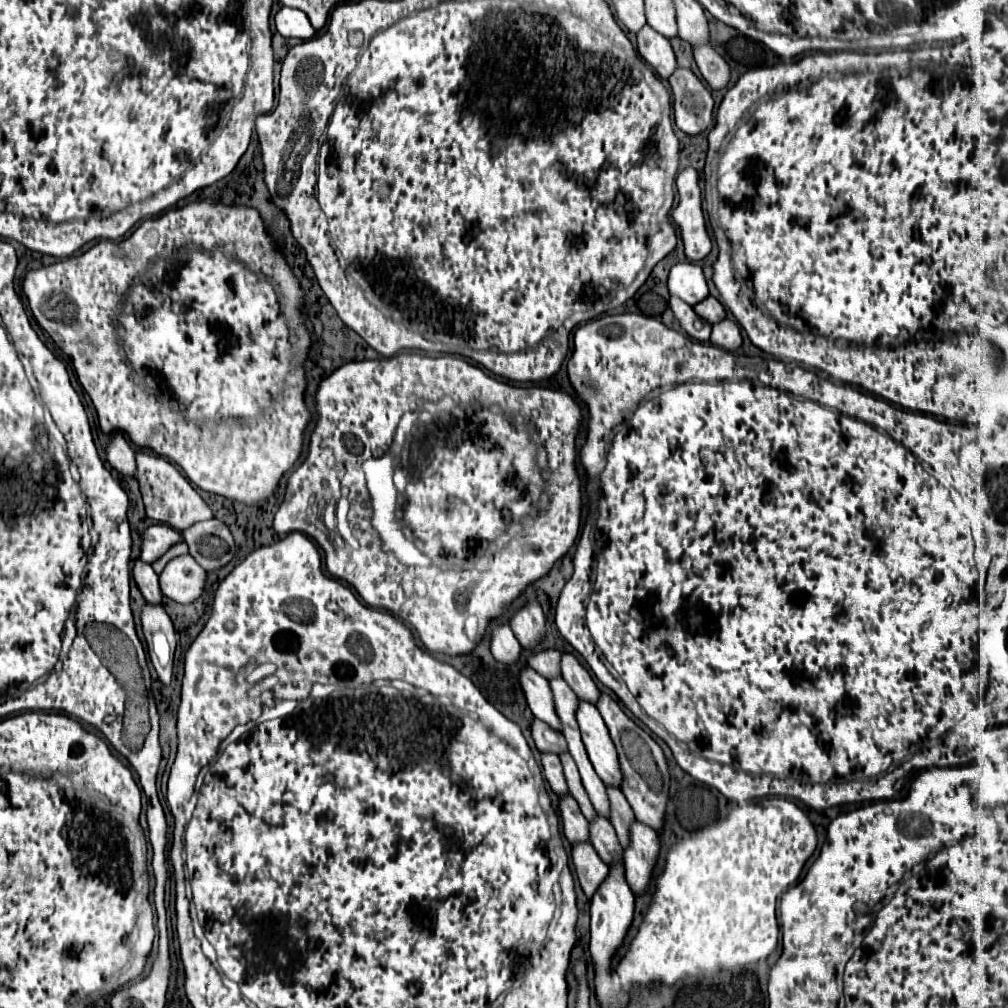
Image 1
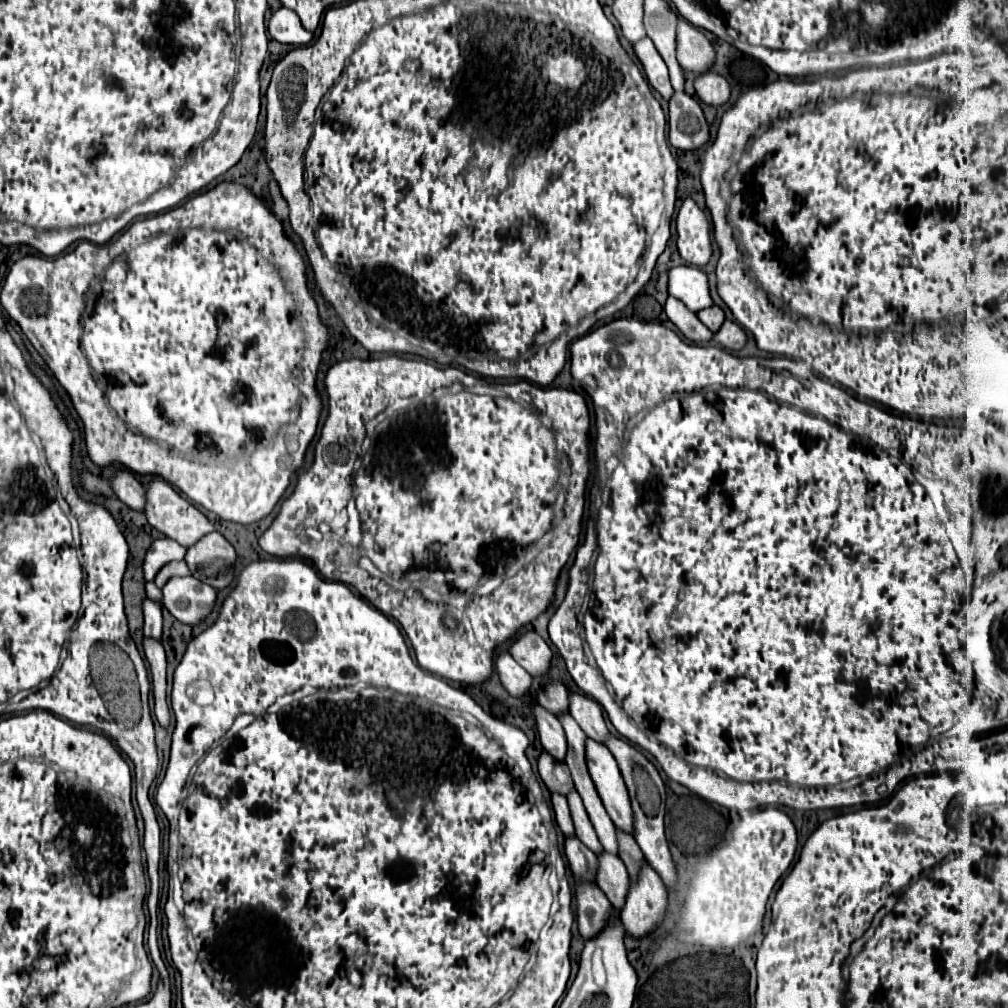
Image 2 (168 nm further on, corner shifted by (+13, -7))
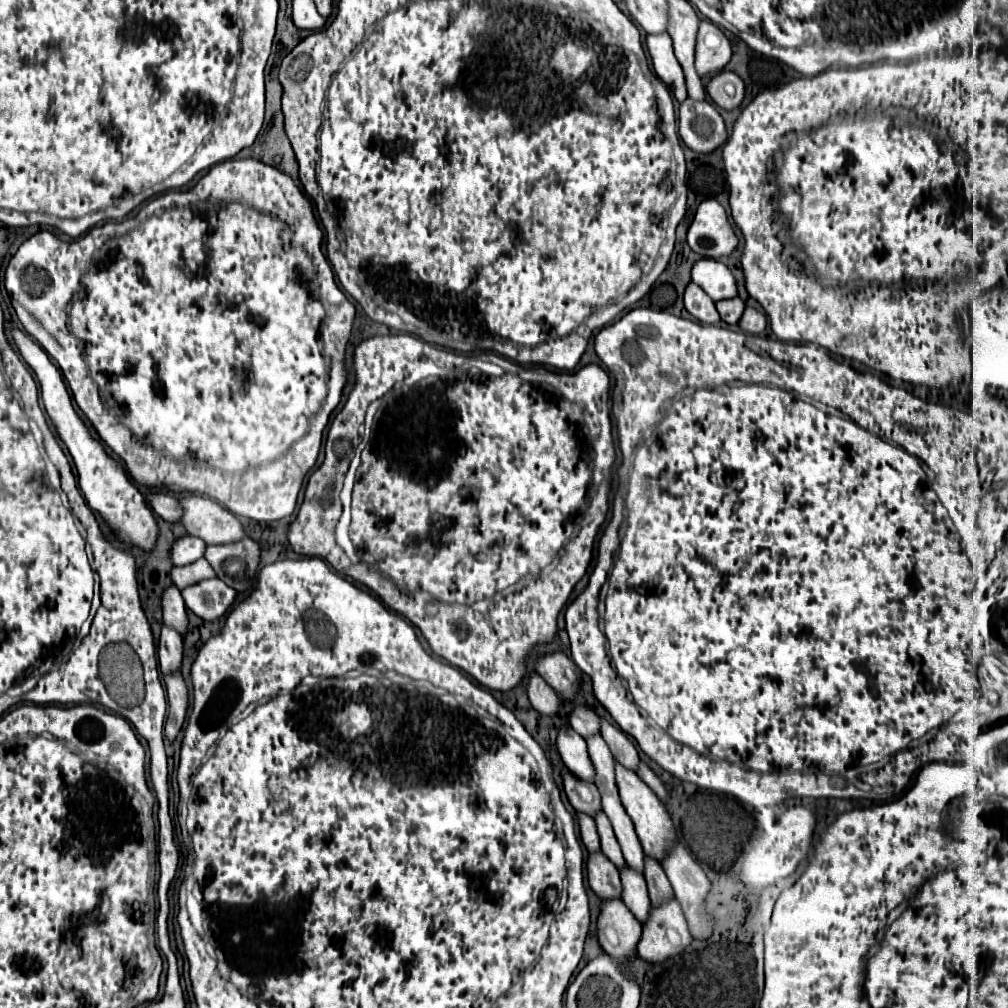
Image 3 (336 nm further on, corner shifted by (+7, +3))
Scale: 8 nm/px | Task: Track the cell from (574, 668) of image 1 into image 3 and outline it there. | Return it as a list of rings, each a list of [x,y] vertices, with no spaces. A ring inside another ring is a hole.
[[[602,718],[602,738],[606,740],[606,744],[610,746],[616,762],[620,762],[624,768],[628,770],[638,770],[638,764],[640,764],[640,756],[638,756],[638,750],[636,746],[628,740],[628,736],[618,730],[616,726],[612,726],[608,720]]]

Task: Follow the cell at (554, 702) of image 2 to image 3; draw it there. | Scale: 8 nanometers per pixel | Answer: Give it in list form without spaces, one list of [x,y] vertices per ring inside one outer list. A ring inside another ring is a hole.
[[[574,706],[572,714],[570,714],[570,726],[582,738],[590,738],[592,734],[600,734],[600,720],[598,720],[598,716],[586,706]]]

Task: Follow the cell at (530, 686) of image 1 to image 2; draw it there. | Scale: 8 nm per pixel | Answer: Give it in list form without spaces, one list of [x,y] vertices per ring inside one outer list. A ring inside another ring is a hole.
[[[534,704],[532,716],[534,716],[538,736],[540,736],[540,742],[542,742],[544,750],[550,752],[556,760],[564,760],[566,736],[562,732],[562,726],[560,726],[558,718],[552,712],[546,712],[546,708],[542,708],[540,704]]]

